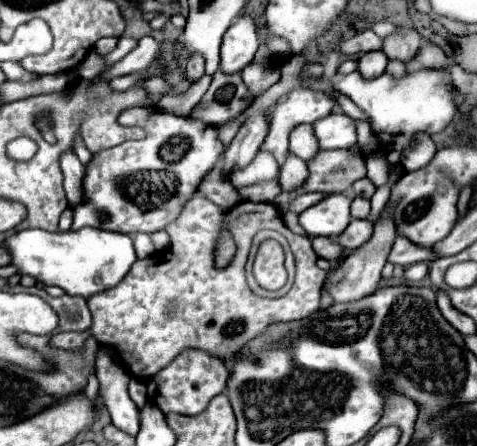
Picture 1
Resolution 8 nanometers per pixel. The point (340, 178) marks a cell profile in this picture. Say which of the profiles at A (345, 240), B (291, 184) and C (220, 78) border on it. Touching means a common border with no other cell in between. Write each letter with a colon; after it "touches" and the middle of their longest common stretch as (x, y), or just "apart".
A: apart
B: touches (306, 177)
C: apart

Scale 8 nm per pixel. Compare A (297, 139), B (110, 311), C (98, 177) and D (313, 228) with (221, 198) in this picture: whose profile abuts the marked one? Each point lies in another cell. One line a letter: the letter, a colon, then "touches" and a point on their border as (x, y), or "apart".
A: apart
B: touches (216, 203)
C: touches (204, 179)
D: apart

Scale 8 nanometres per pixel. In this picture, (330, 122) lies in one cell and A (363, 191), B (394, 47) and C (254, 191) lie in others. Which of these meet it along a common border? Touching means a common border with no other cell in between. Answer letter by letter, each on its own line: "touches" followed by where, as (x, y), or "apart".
A: apart
B: apart
C: apart

